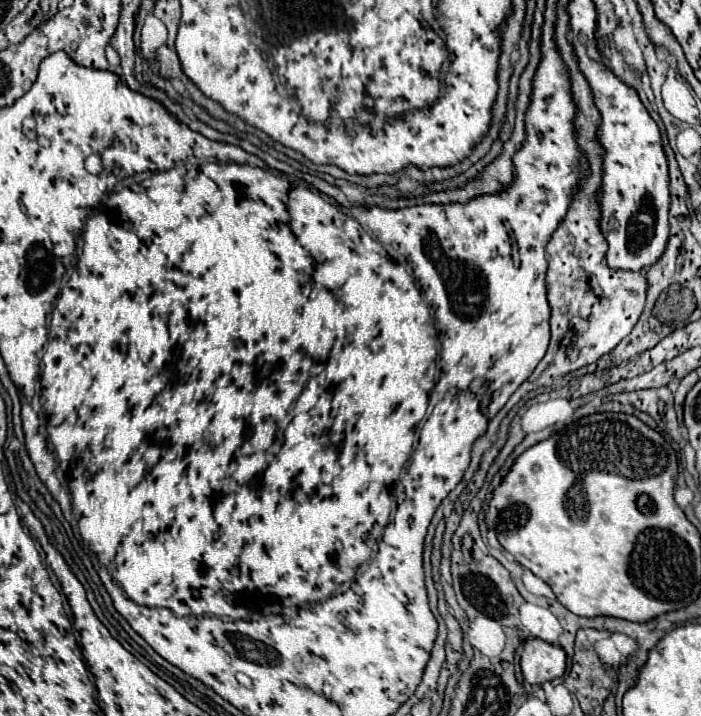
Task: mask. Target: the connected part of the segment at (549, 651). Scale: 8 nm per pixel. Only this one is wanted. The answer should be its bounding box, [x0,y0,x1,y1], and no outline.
[521,638,565,684]

